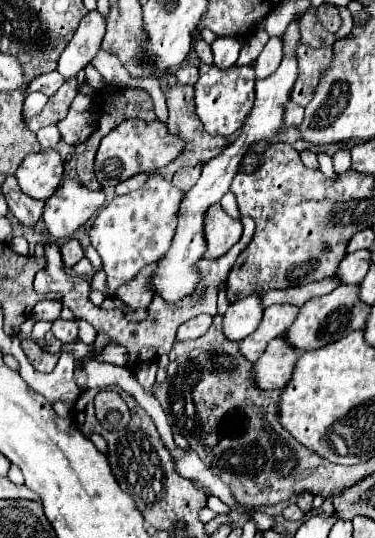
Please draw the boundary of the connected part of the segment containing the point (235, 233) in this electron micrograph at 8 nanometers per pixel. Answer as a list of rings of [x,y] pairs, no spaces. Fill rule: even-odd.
[[[214,203],[204,215],[204,237],[206,237],[204,259],[222,257],[234,243],[238,243],[240,235],[242,223],[226,215],[220,203]]]

